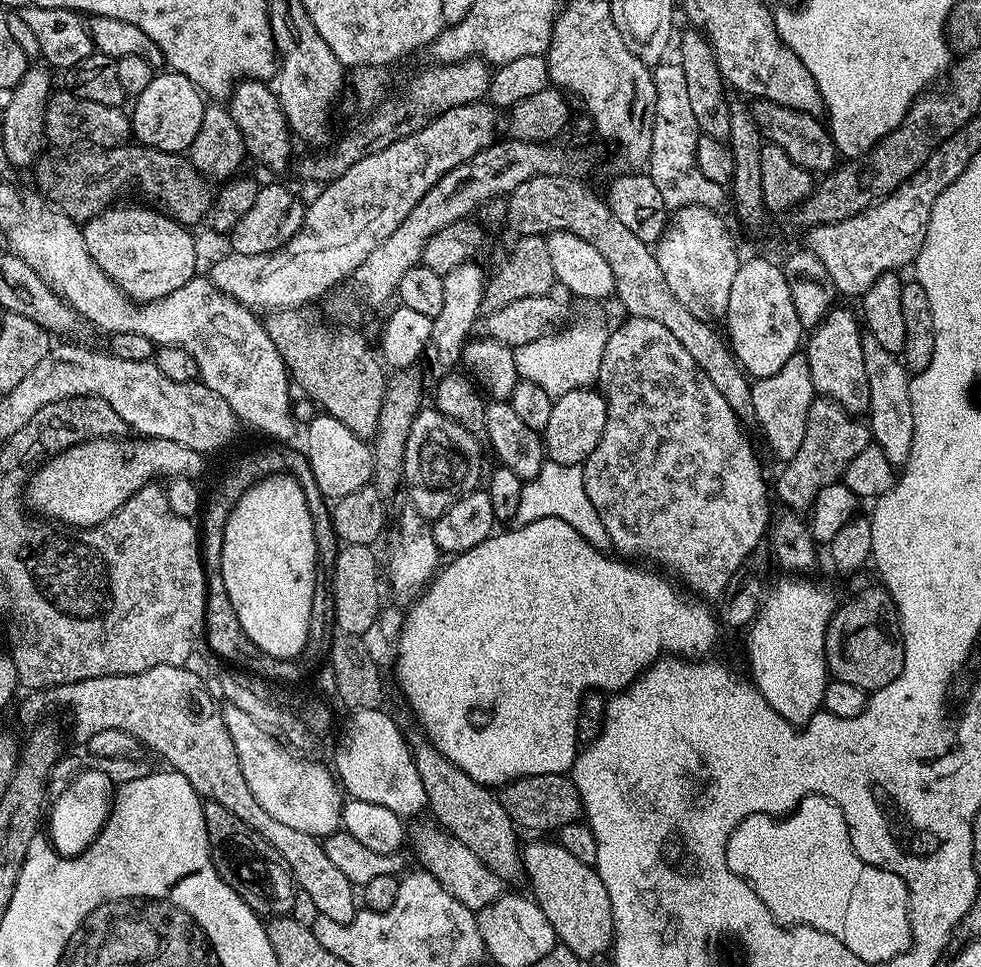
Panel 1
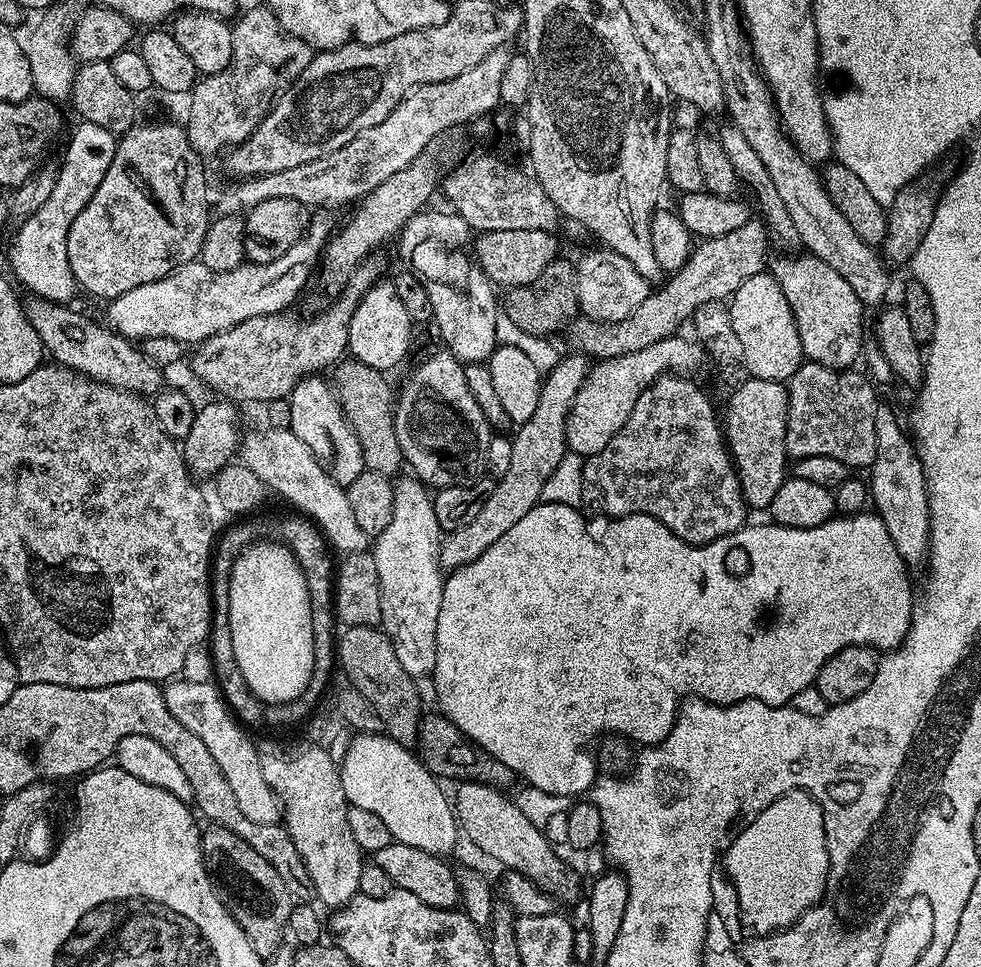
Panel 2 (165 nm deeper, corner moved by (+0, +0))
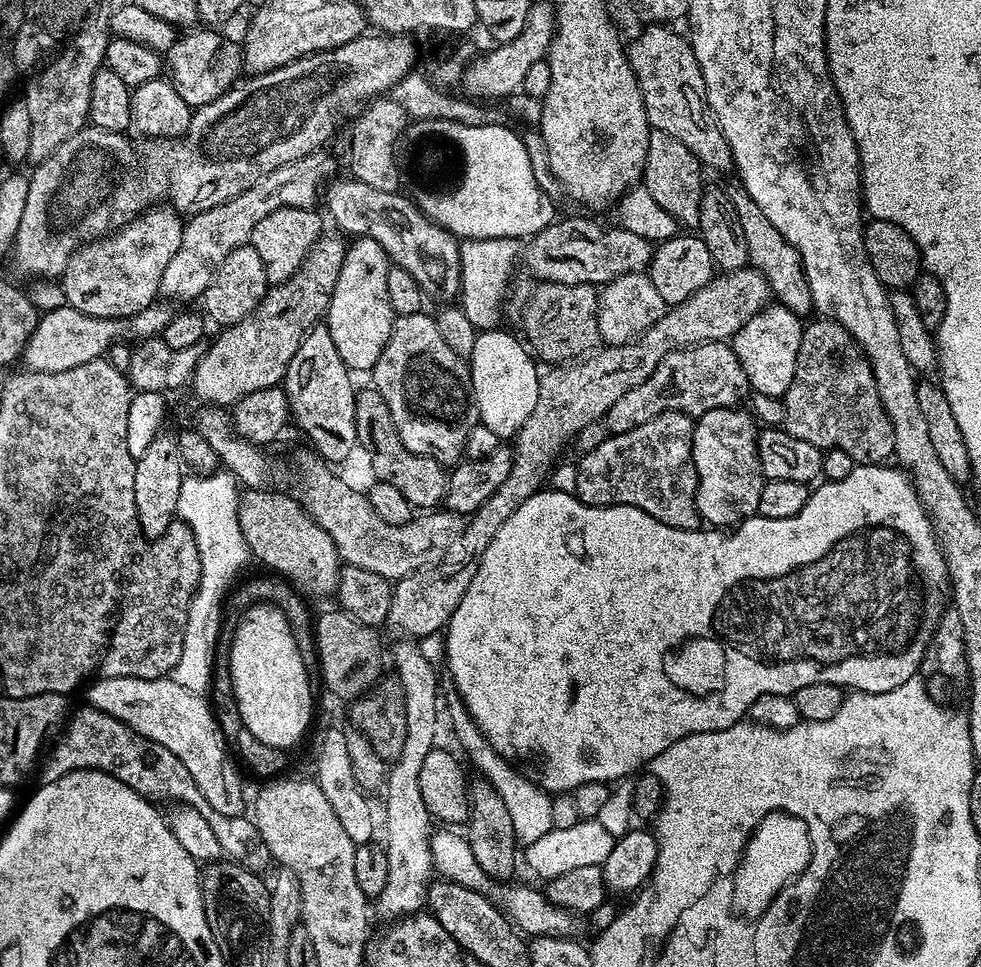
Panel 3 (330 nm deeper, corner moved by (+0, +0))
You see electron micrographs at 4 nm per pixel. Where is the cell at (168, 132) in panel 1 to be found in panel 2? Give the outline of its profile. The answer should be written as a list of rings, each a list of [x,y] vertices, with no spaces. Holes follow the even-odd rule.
[[[80,122],[77,125],[72,145],[64,152],[65,164],[58,168],[56,185],[50,198],[40,210],[16,224],[18,226],[12,236],[12,245],[8,248],[11,275],[21,285],[24,283],[30,288],[33,295],[52,300],[55,304],[68,304],[78,293],[78,285],[68,261],[70,226],[74,218],[86,210],[86,202],[94,198],[94,190],[102,186],[102,178],[106,178],[106,170],[110,170],[110,162],[114,162],[118,139],[110,130],[94,126],[94,122]]]

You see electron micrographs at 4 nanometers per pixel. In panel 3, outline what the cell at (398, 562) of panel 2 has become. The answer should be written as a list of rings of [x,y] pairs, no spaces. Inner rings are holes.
[[[400,642],[392,652],[392,660],[396,663],[396,672],[400,675],[398,687],[406,702],[406,726],[408,737],[404,743],[404,753],[400,759],[391,765],[387,773],[386,783],[382,788],[384,794],[384,820],[388,823],[388,844],[386,843],[386,887],[380,896],[375,897],[374,912],[387,922],[397,918],[411,916],[419,913],[425,907],[428,898],[428,885],[434,876],[432,866],[432,851],[430,850],[430,817],[426,810],[426,802],[422,802],[422,794],[418,790],[418,774],[420,764],[424,760],[425,752],[433,747],[432,739],[436,736],[437,699],[438,699],[438,675],[432,669],[430,661],[424,657],[424,652],[416,642]]]

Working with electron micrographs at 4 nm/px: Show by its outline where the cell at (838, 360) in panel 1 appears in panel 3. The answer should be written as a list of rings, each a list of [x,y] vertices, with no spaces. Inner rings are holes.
[[[733,182],[726,188],[730,202],[734,202],[734,210],[738,210],[738,222],[742,222],[742,234],[746,234],[746,250],[748,262],[766,278],[771,295],[784,307],[789,308],[795,316],[807,317],[807,312],[813,311],[810,286],[804,277],[804,268],[801,266],[800,255],[770,223],[770,218],[762,214],[758,202],[750,198],[743,184]]]

